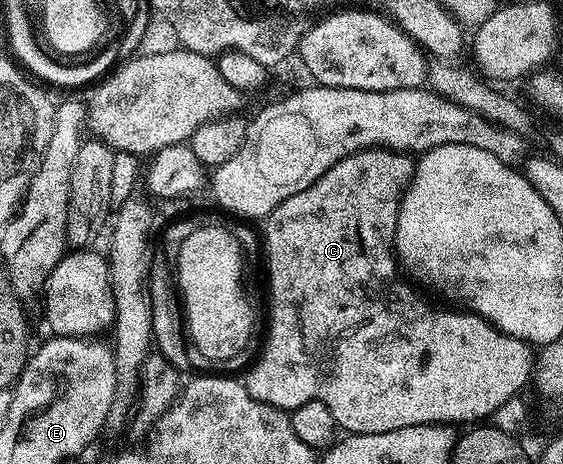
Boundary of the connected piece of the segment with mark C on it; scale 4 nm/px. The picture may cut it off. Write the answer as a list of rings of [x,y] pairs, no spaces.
[[[373,148],[371,150],[359,150],[357,154],[347,154],[342,160],[338,160],[338,164],[334,164],[322,175],[314,184],[310,184],[310,188],[306,188],[302,192],[298,192],[298,196],[290,196],[290,200],[282,200],[282,204],[278,204],[278,208],[274,208],[274,212],[270,212],[264,226],[264,254],[268,257],[268,294],[272,297],[272,307],[268,310],[268,339],[264,342],[264,351],[260,354],[260,359],[252,366],[252,371],[242,378],[244,386],[250,392],[250,396],[254,396],[254,400],[265,402],[271,406],[277,406],[279,410],[291,412],[298,409],[302,404],[306,404],[310,400],[322,400],[322,404],[326,404],[326,408],[330,408],[330,416],[334,416],[337,427],[341,431],[348,434],[377,434],[378,432],[394,432],[398,428],[410,428],[411,426],[431,426],[433,424],[448,424],[446,422],[468,422],[464,424],[476,424],[481,420],[491,419],[492,413],[499,406],[506,404],[506,400],[517,397],[521,393],[527,382],[531,383],[534,378],[534,350],[527,342],[518,340],[514,336],[504,334],[491,322],[487,322],[481,318],[479,314],[471,312],[461,312],[456,308],[448,308],[452,310],[439,310],[436,306],[431,306],[426,299],[420,294],[415,294],[402,279],[396,275],[398,271],[398,259],[396,256],[396,225],[398,224],[398,212],[400,211],[400,202],[404,199],[404,191],[408,182],[412,179],[414,171],[414,162],[407,153],[398,150],[389,150],[387,148]]]

